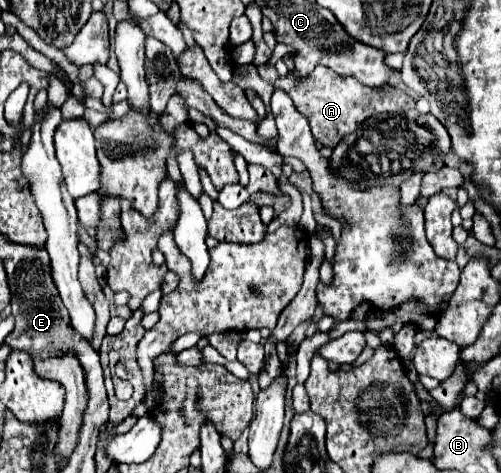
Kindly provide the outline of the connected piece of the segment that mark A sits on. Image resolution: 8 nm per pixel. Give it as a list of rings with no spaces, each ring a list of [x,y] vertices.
[[[318,66],[310,76],[298,78],[298,80],[294,80],[294,76],[288,72],[288,76],[278,78],[274,82],[274,88],[290,94],[298,112],[306,116],[314,138],[322,146],[330,146],[330,148],[336,146],[346,134],[352,134],[372,114],[406,112],[414,108],[414,98],[410,98],[406,92],[390,84],[382,88],[368,88],[360,84],[356,78],[344,78],[326,66]]]

